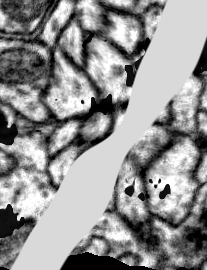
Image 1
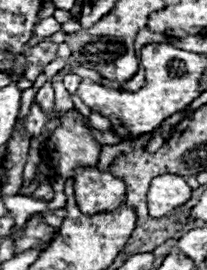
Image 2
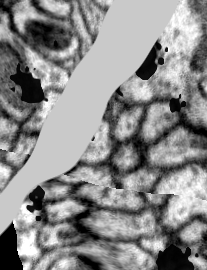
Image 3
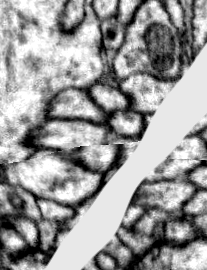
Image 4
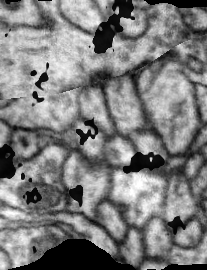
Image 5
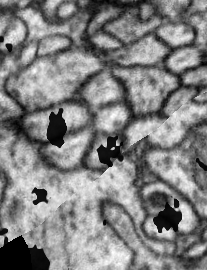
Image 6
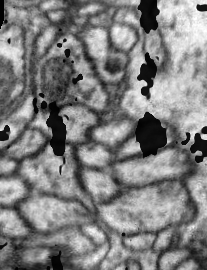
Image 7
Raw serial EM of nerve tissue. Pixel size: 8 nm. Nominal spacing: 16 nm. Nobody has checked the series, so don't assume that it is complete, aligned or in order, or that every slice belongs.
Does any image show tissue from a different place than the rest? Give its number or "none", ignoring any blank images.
2

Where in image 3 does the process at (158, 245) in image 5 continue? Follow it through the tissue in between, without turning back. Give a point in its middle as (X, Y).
(66, 209)

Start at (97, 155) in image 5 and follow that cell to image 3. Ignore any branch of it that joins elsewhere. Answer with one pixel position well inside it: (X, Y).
(125, 127)

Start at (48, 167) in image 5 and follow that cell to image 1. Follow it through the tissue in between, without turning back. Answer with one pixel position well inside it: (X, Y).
(15, 72)

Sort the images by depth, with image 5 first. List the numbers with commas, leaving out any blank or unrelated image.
5, 4, 7, 6, 1, 3

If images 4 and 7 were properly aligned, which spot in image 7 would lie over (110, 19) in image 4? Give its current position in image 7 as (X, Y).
(116, 53)

